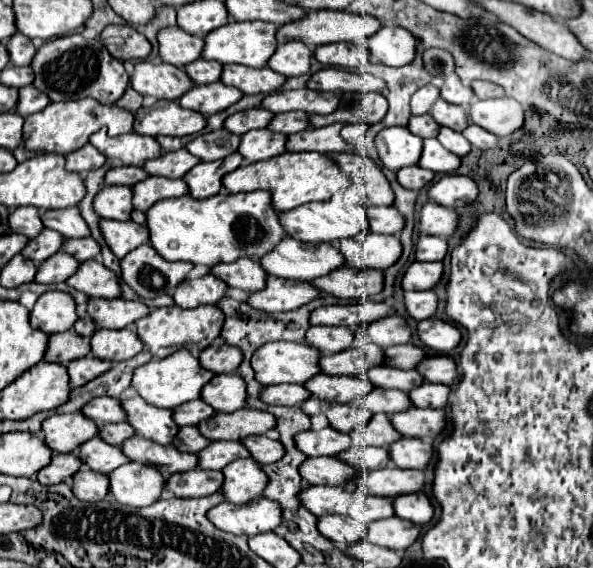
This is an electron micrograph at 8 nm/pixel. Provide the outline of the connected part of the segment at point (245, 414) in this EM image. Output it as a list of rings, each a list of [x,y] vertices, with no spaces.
[[[241,408],[229,414],[215,414],[197,424],[201,436],[207,440],[239,440],[251,434],[263,434],[275,426],[275,418],[269,412]]]

